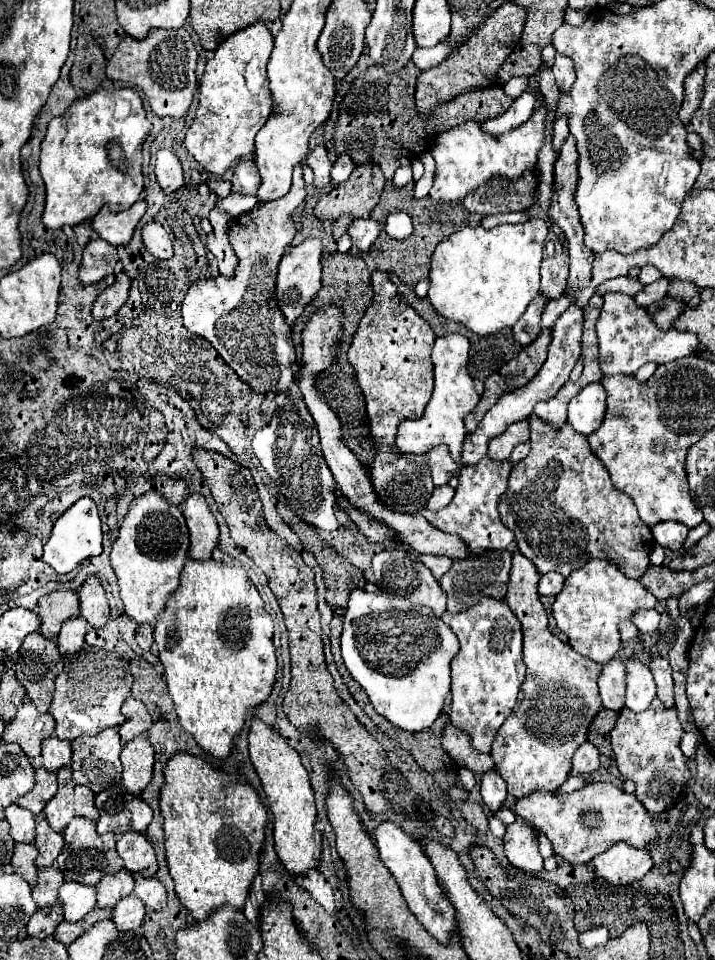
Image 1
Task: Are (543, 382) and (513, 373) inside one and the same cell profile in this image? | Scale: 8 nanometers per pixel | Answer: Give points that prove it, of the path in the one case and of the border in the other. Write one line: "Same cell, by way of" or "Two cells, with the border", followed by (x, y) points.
Two cells, with the border (492, 407), (503, 394), (517, 390), (517, 388), (522, 388), (535, 378), (537, 372), (541, 370), (547, 359), (548, 347), (551, 343)

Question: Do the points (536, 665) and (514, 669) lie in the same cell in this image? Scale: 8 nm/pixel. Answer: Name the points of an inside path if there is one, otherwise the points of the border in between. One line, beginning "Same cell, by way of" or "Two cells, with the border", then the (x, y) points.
Two cells, with the border (503, 723), (516, 706), (521, 686), (526, 678), (526, 666), (523, 662), (524, 634), (521, 628), (521, 621), (515, 614)

